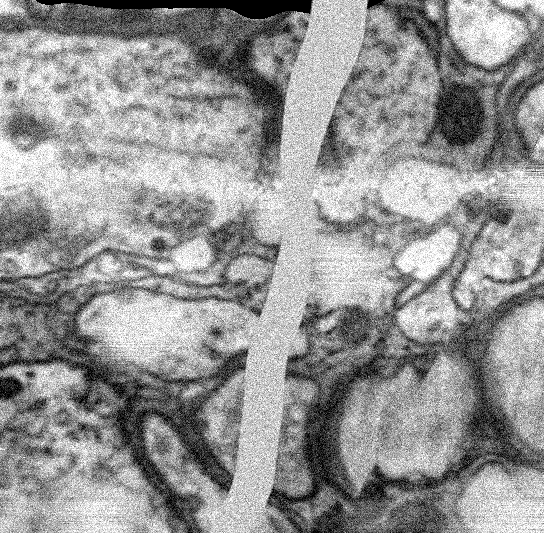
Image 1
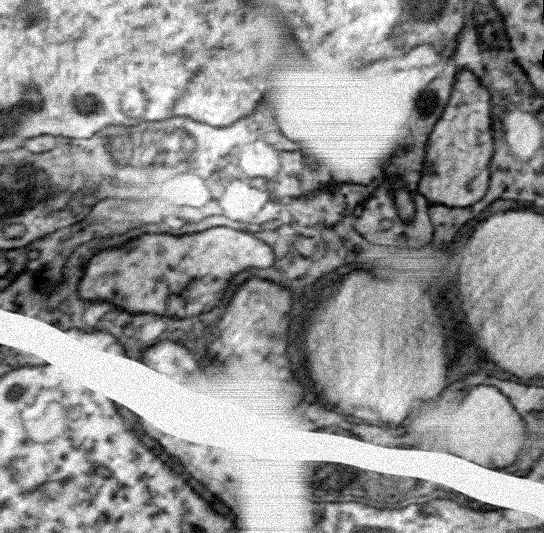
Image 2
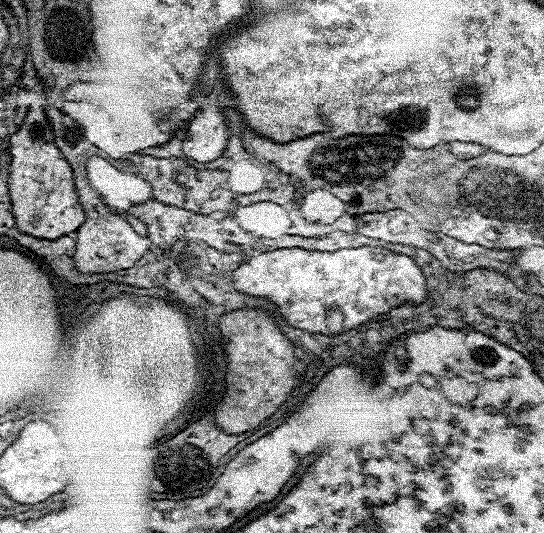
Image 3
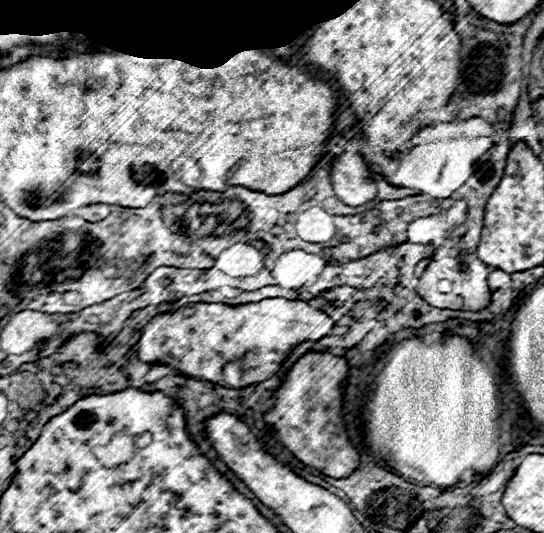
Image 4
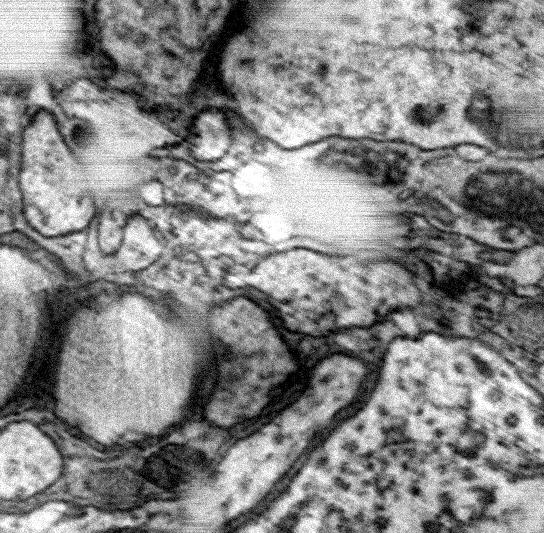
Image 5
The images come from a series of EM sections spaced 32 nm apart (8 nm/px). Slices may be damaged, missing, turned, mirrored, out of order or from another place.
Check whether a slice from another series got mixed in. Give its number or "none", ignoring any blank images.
none

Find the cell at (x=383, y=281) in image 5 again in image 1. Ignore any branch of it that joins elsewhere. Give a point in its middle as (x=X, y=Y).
(x=205, y=334)

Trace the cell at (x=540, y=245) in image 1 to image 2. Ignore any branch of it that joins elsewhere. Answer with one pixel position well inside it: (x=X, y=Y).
(x=457, y=169)

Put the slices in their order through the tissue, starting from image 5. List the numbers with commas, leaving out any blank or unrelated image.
5, 2, 4, 3, 1

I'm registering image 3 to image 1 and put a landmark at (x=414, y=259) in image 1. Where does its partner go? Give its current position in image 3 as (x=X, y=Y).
(x=129, y=188)

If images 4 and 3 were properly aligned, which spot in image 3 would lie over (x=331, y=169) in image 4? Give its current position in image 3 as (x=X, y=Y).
(x=224, y=123)

